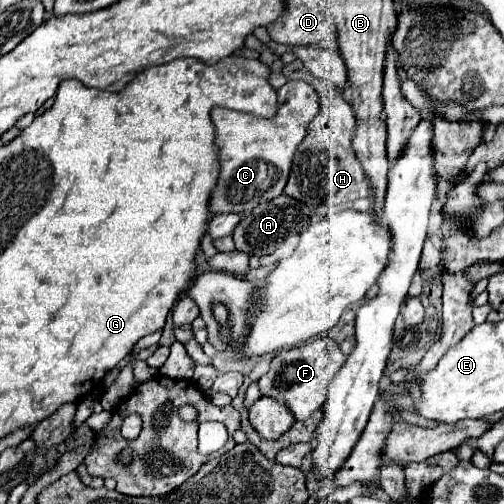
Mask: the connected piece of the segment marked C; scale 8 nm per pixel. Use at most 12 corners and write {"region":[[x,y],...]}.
{"region":[[305,81],[259,119],[211,111],[221,175],[213,215],[283,193],[319,107]]}

